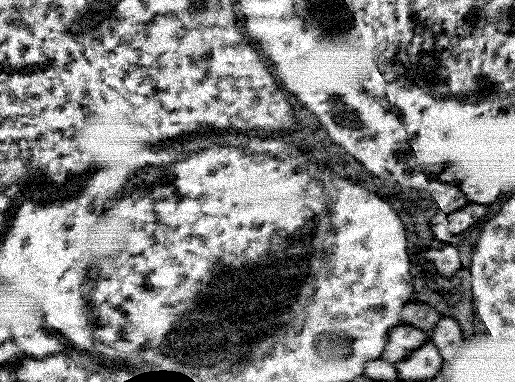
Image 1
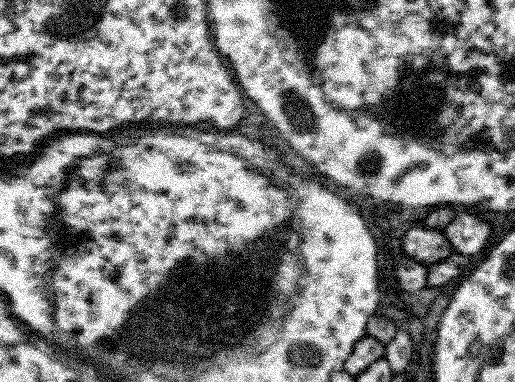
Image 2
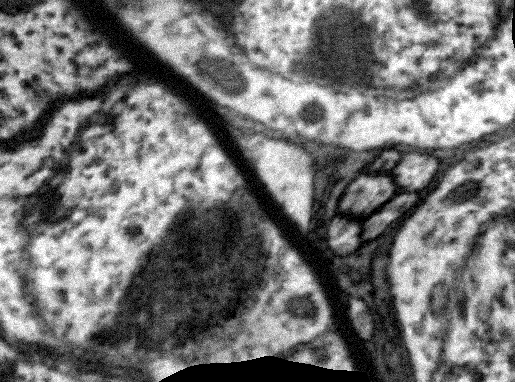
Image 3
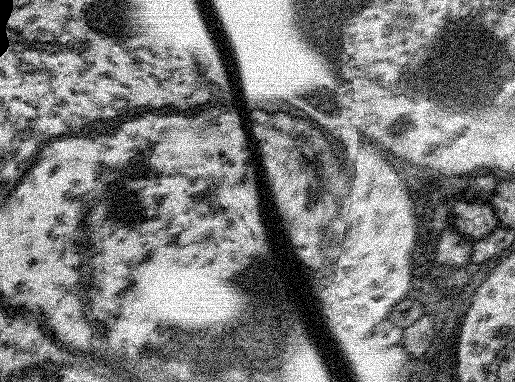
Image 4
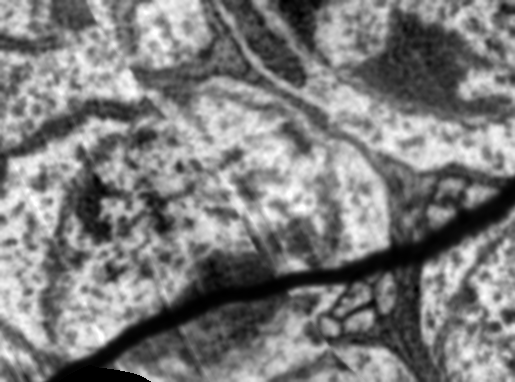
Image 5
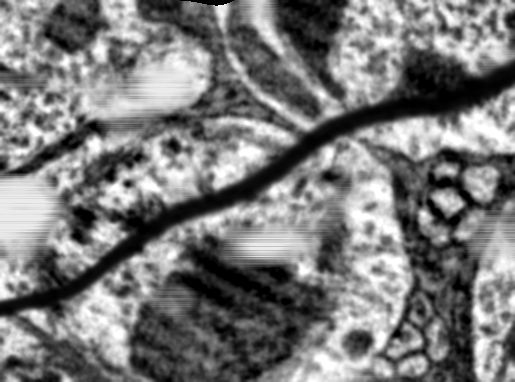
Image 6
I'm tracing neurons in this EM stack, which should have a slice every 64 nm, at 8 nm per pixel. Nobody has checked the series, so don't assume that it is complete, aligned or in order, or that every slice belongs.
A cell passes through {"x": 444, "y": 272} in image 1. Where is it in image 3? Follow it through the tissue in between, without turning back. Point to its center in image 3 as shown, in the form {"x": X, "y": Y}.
{"x": 343, "y": 238}

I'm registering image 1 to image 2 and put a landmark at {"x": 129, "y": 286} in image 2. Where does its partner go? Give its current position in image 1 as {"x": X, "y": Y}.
{"x": 165, "y": 292}

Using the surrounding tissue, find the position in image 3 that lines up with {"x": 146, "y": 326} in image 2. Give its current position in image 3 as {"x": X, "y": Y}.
{"x": 151, "y": 301}

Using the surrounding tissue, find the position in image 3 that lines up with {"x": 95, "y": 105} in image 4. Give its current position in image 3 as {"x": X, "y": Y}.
{"x": 13, "y": 98}

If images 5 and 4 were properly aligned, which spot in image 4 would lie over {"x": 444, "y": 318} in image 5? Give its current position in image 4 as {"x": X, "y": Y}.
{"x": 486, "y": 365}

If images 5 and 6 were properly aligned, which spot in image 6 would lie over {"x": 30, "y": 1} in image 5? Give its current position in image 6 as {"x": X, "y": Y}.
{"x": 19, "y": 29}

